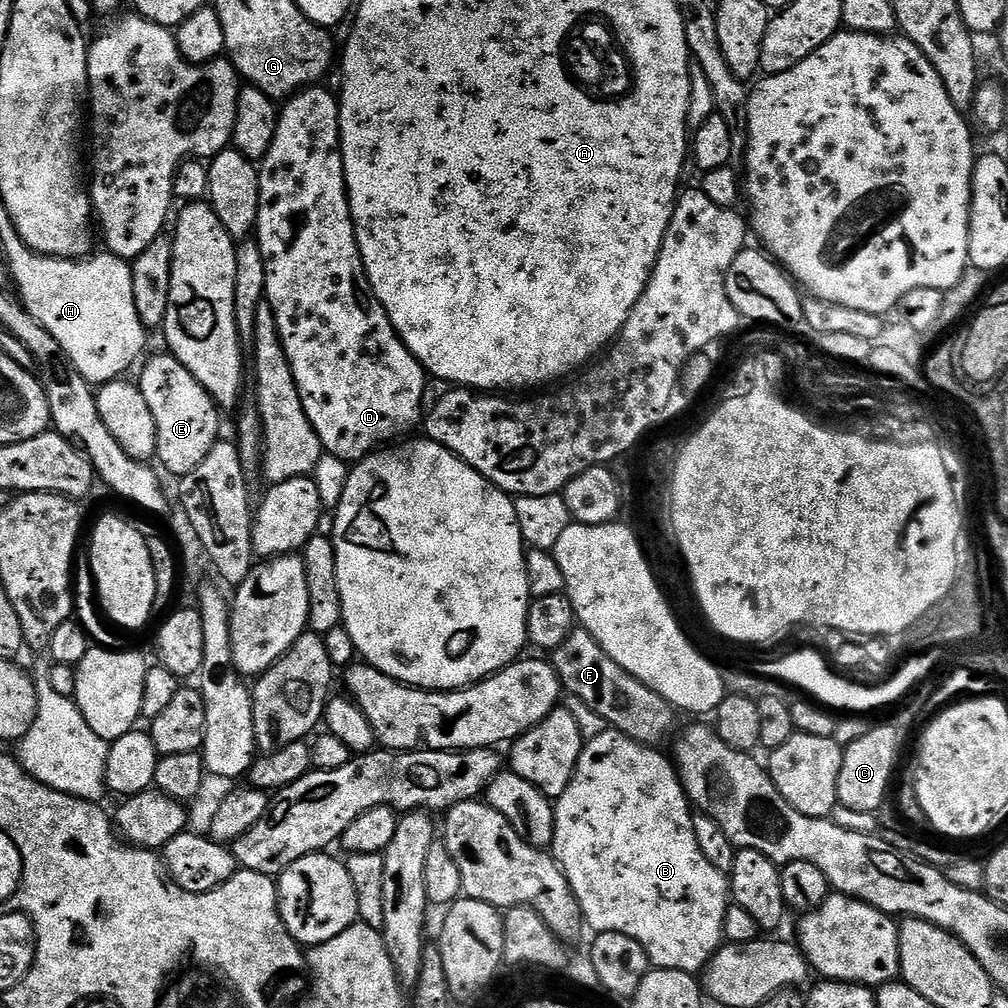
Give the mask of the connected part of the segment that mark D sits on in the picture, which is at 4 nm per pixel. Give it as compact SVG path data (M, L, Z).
M321 86L301 88L283 101L276 118L274 138L270 142L268 152L258 164L258 218L254 229L254 239L260 248L262 262L266 272L264 295L267 307L272 309L276 319L276 330L280 335L280 344L284 348L284 357L288 359L294 382L298 386L298 394L302 398L302 406L306 410L306 418L310 418L310 426L318 434L320 444L329 456L336 456L345 462L364 459L377 446L387 445L397 438L403 437L407 428L417 427L422 416L420 403L424 400L424 380L426 373L422 365L413 358L410 350L401 342L388 321L384 309L376 303L366 287L364 265L360 263L360 251L356 245L356 235L352 229L352 215L348 209L348 191L344 185L344 167L340 157L340 105L337 97L332 96Z

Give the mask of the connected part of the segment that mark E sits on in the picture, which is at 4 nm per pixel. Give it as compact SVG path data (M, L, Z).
M163 355L143 361L145 364L140 372L138 387L156 427L155 459L165 467L166 473L179 478L185 476L216 443L221 435L221 413L194 374L190 374L190 370L186 370L176 356Z

